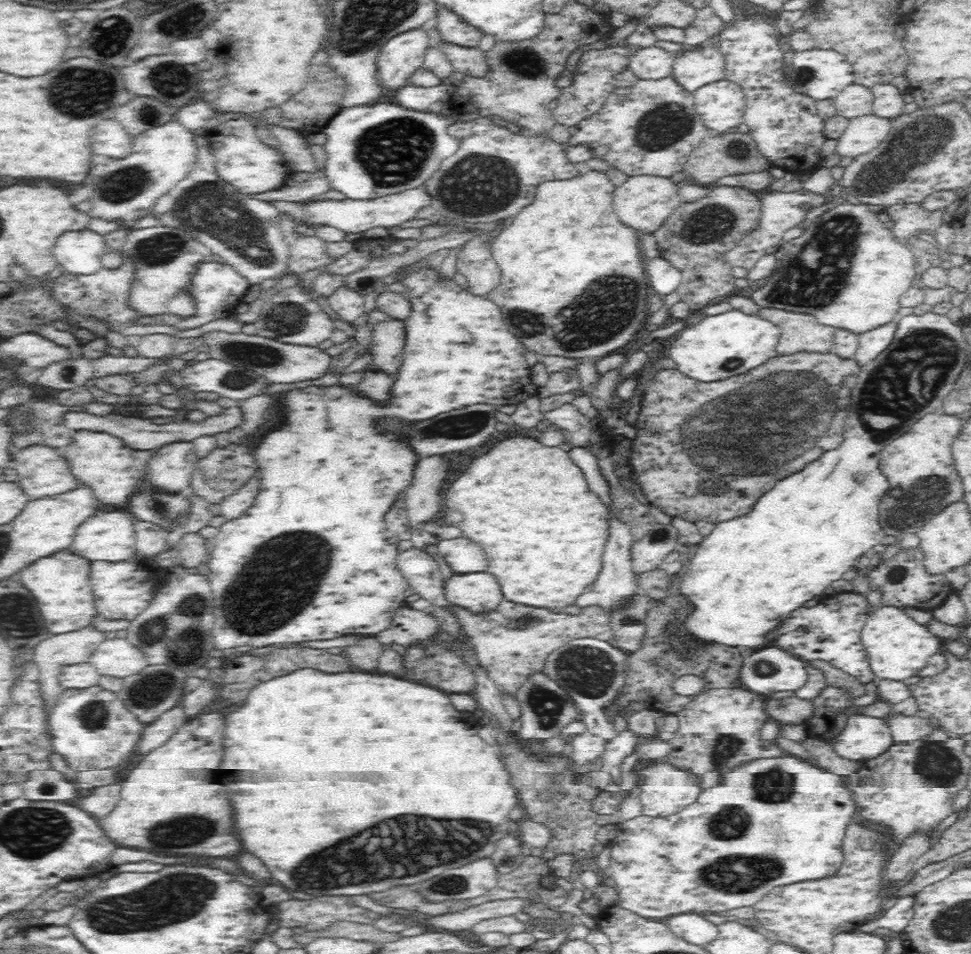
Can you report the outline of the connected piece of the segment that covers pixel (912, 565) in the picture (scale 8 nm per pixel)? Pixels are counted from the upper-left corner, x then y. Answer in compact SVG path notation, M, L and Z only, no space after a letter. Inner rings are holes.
M919 548L901 549L890 559L874 561L874 568L867 576L869 576L869 590L880 592L881 606L892 606L902 611L904 608L918 608L932 612L953 590L944 574L932 575L924 570L922 551ZM894 572L900 572L900 578L892 578Z

